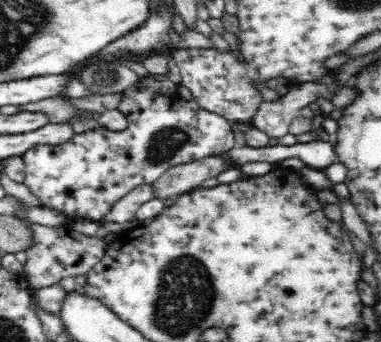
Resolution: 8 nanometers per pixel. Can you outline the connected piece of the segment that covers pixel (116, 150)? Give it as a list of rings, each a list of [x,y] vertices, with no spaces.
[[[137,84],[124,90],[118,109],[127,118],[128,126],[122,132],[111,132],[99,127],[84,134],[74,134],[68,142],[49,145],[37,144],[22,154],[25,165],[24,183],[39,198],[43,206],[65,215],[77,214],[100,223],[102,218],[136,186],[158,181],[164,172],[177,165],[184,165],[201,158],[223,155],[237,146],[229,121],[220,114],[203,110],[194,100],[186,101],[177,96],[155,94],[137,89]]]

